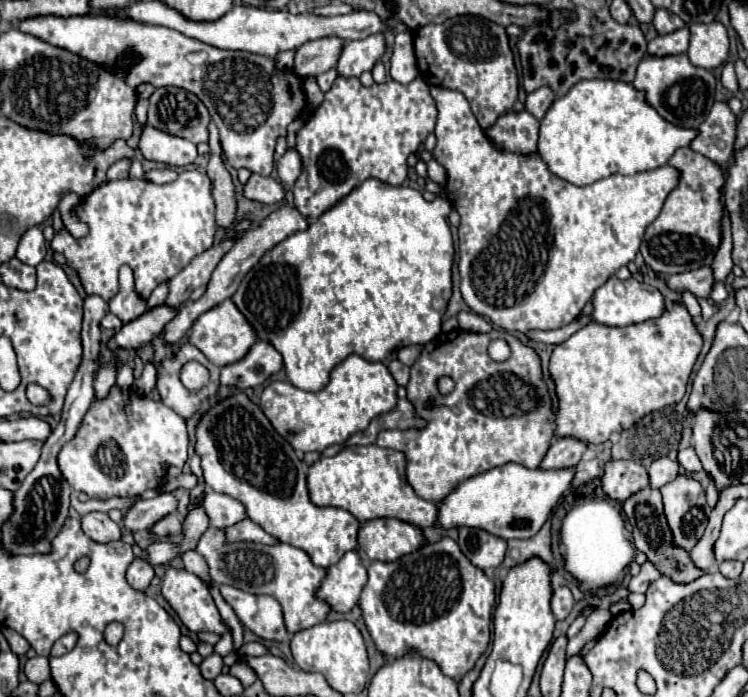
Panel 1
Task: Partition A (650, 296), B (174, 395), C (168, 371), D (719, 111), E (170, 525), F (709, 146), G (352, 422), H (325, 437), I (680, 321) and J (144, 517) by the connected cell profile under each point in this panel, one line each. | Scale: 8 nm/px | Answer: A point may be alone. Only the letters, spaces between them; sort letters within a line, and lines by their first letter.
A
B C
D F
E
G H
I
J

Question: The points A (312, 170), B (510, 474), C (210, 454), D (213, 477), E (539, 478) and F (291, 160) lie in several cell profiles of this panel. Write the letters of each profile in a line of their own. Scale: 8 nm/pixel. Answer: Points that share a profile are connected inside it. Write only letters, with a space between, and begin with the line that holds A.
A
B E
C D
F

